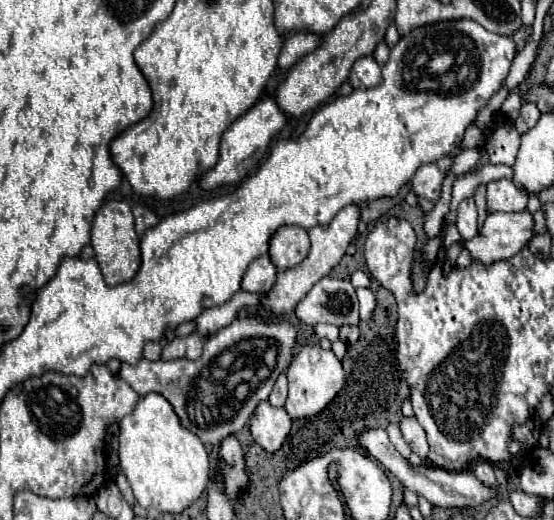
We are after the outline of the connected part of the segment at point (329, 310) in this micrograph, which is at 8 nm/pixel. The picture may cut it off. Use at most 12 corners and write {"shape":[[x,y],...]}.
{"shape":[[323,277],[297,303],[305,325],[357,325],[349,279]]}

